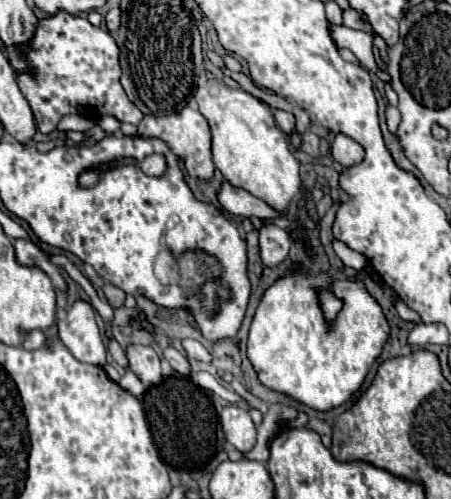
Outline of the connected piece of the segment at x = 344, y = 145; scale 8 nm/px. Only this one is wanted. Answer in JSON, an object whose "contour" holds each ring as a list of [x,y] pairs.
{"contour":[[[343,134],[335,136],[335,140],[331,144],[331,152],[333,152],[333,160],[339,162],[343,168],[359,164],[365,156],[363,148],[355,140],[351,140],[349,136],[343,136]]]}

